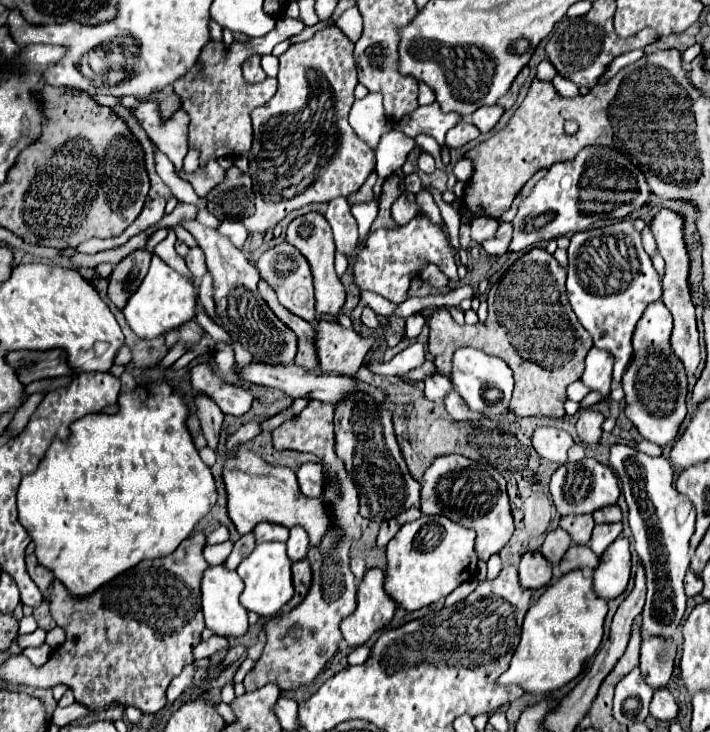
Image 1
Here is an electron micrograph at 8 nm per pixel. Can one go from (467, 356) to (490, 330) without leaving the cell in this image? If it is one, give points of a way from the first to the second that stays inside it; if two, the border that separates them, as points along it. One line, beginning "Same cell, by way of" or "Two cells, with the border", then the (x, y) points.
Two cells, with the border (448, 376), (450, 376), (450, 362), (454, 350), (459, 347), (473, 347), (473, 349), (484, 351), (487, 355), (503, 359), (510, 368)

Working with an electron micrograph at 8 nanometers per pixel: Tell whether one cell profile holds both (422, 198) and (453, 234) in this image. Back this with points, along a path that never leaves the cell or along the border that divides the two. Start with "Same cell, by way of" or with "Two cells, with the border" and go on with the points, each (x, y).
Two cells, with the border (429, 190), (432, 194), (432, 197), (434, 198), (434, 201), (436, 202), (436, 205), (438, 205), (440, 209), (441, 216), (444, 221), (444, 226)

